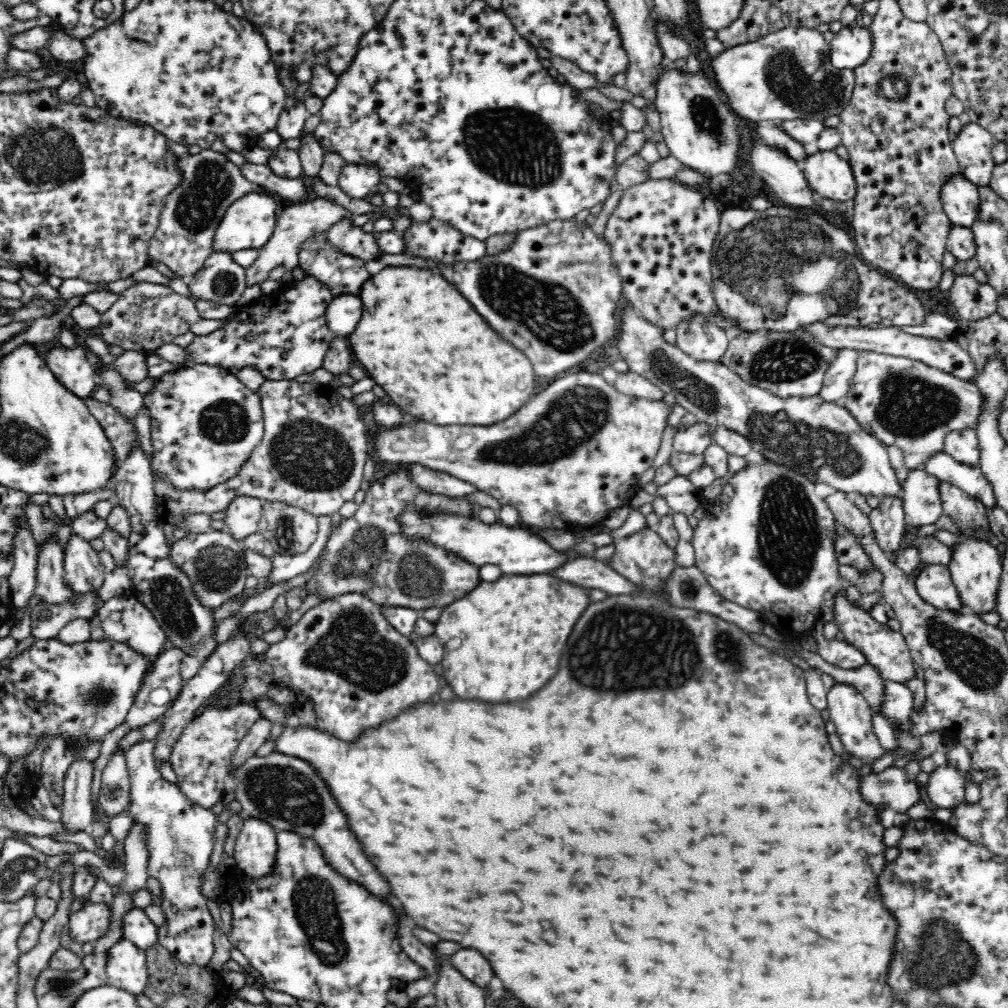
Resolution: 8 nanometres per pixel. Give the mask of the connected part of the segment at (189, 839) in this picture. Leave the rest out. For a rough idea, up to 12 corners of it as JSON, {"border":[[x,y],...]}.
{"border":[[151,740],[125,752],[132,824],[160,882],[158,941],[207,967],[200,887],[217,815],[162,777]]}

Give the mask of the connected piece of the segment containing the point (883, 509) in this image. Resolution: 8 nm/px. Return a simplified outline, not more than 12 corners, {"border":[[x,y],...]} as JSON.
{"border":[[884,496],[870,525],[884,553],[894,553],[905,530],[903,500]]}

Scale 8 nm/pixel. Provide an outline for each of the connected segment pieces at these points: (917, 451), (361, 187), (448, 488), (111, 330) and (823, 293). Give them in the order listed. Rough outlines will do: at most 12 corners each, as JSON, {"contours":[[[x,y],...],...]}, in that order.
{"contours":[[[860,350],[841,403],[909,470],[975,428],[983,396],[919,360]],[[344,164],[338,186],[364,199],[383,176],[373,164]],[[420,464],[407,470],[410,481],[428,493],[463,497],[474,485]],[[139,282],[101,313],[108,345],[147,353],[200,319],[192,298]],[[726,209],[739,330],[916,326],[920,300],[807,209]]]}

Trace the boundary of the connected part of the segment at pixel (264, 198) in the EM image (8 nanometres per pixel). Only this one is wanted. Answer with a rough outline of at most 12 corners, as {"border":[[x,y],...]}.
{"border":[[264,189],[238,197],[214,232],[213,252],[262,248],[279,202]]}

